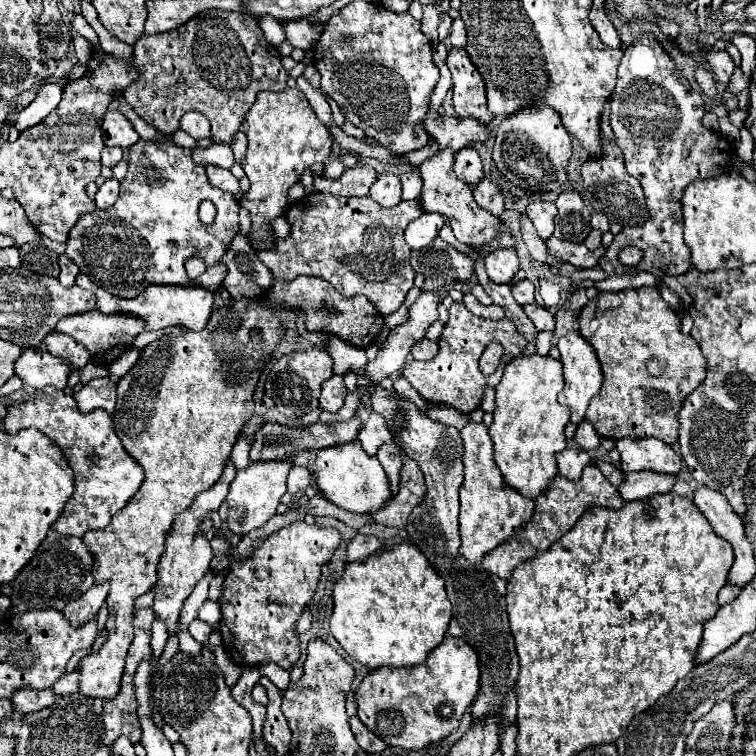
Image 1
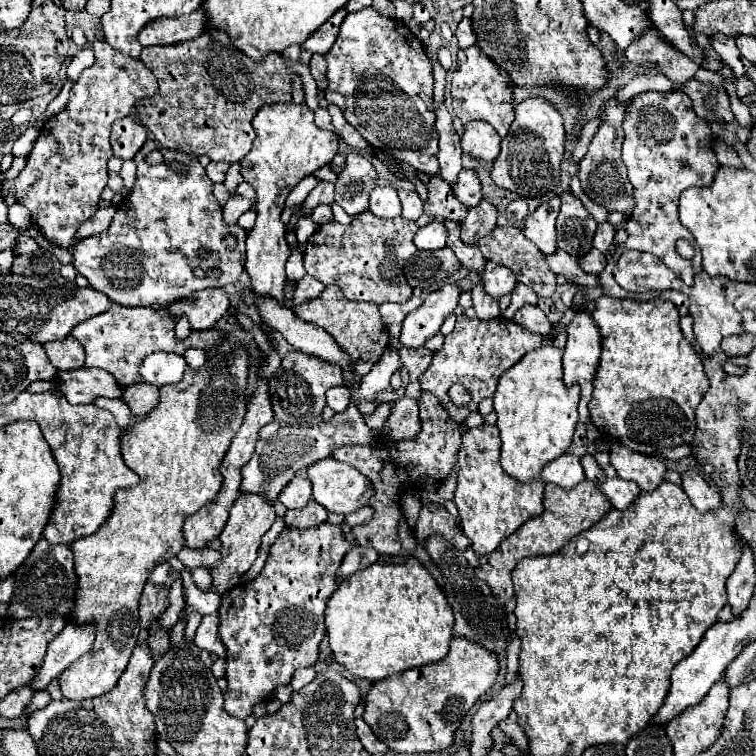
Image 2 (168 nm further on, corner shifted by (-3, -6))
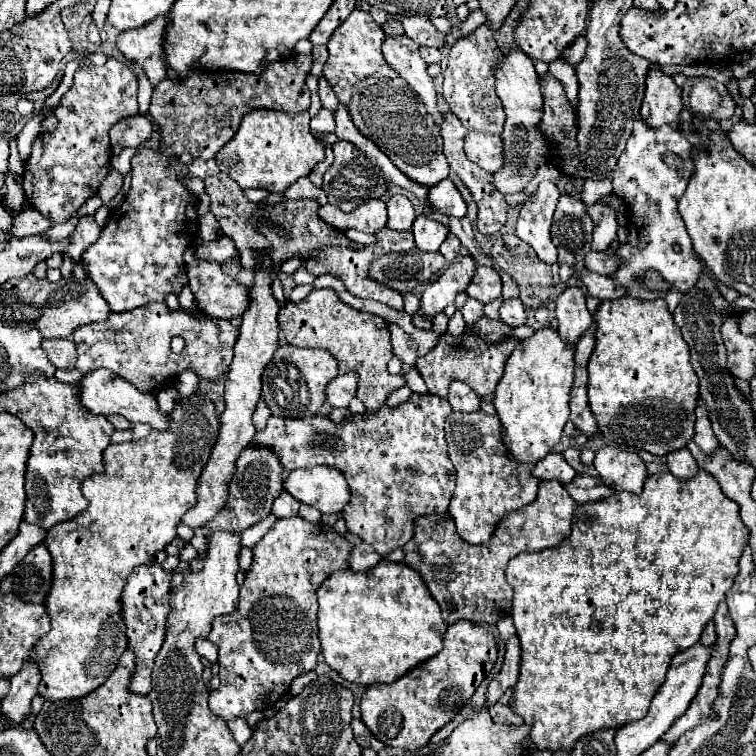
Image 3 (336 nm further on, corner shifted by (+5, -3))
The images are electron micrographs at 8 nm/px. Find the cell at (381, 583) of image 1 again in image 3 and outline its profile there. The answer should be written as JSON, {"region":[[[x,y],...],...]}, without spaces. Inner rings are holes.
{"region":[[[380,560],[366,572],[342,570],[334,572],[322,582],[318,596],[318,630],[322,654],[326,664],[336,670],[344,680],[362,686],[388,684],[418,666],[420,662],[436,656],[442,650],[442,638],[448,624],[442,620],[440,606],[428,592],[420,574],[404,562]]]}

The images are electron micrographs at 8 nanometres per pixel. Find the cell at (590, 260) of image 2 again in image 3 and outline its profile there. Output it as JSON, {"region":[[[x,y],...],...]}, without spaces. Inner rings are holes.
{"region":[[[590,252],[590,254],[586,254],[586,260],[584,260],[584,266],[588,268],[588,270],[592,270],[592,272],[598,272],[598,274],[606,274],[606,276],[610,276],[614,270],[616,270],[616,266],[618,266],[618,256],[614,256],[614,254],[602,254],[602,252]]]}

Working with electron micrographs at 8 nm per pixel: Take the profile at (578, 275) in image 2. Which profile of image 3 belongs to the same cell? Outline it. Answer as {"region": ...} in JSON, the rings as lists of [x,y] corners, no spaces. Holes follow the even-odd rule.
{"region":[[[576,270],[578,280],[582,280],[582,284],[586,286],[586,292],[590,296],[596,296],[600,300],[614,300],[614,298],[622,298],[626,294],[626,288],[616,286],[608,276],[602,274],[594,274],[590,270]]]}

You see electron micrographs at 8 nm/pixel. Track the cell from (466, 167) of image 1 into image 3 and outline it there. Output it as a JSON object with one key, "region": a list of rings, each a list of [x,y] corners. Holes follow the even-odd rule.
{"region":[[[450,178],[438,182],[438,186],[432,186],[432,190],[428,192],[428,202],[434,210],[446,216],[466,216],[466,202]]]}

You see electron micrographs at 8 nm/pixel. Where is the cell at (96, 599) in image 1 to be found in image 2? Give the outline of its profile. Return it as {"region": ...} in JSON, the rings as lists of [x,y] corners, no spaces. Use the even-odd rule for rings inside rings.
{"region":[[[72,621],[66,623],[66,627],[60,631],[60,635],[50,641],[46,657],[42,661],[42,669],[38,671],[38,677],[30,681],[30,687],[36,691],[46,691],[50,681],[58,677],[72,661],[82,657],[92,649],[94,643],[94,629],[88,625],[74,625]]]}

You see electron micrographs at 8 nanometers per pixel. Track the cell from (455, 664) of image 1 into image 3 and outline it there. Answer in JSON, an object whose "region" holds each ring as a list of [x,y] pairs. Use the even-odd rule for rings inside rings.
{"region":[[[466,620],[450,624],[444,634],[444,648],[438,656],[412,668],[392,684],[374,684],[366,688],[360,702],[362,722],[386,746],[402,750],[424,748],[428,740],[472,698],[474,690],[484,680],[484,674],[492,670],[496,654],[496,640],[484,628]]]}

